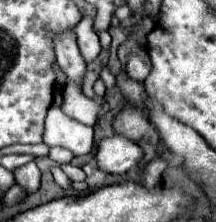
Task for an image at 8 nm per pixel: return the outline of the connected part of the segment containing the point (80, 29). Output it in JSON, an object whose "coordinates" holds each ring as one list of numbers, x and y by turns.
{"coordinates":[[91,16,81,18,81,22,75,26,75,34,77,34,77,44,79,44,79,50,85,58,85,62,91,62,93,58,97,58,97,54,101,52,101,44,99,44,99,38,93,30]]}

